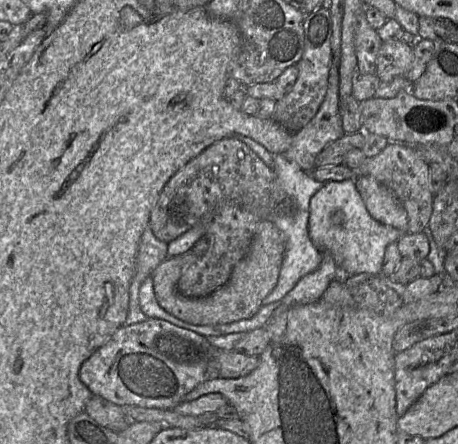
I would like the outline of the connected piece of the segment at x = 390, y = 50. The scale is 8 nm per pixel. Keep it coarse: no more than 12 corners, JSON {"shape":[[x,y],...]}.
{"shape":[[383,41],[375,74],[381,84],[405,76],[413,46]]}

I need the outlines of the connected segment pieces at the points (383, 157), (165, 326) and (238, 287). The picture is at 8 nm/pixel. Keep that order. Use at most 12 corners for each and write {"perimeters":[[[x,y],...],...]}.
{"perimeters":[[[388,143],[354,176],[372,176],[407,213],[407,231],[433,209],[428,165],[408,144]],[[166,320],[120,327],[79,377],[119,406],[173,410],[216,349]],[[261,221],[228,282],[204,297],[177,290],[202,237],[153,271],[159,305],[195,325],[255,315],[274,289],[285,234]]]}

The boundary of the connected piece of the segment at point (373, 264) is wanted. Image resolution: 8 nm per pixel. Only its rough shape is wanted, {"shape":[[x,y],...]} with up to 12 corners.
{"shape":[[354,178],[310,200],[313,244],[350,276],[380,274],[403,234],[372,218]]}

